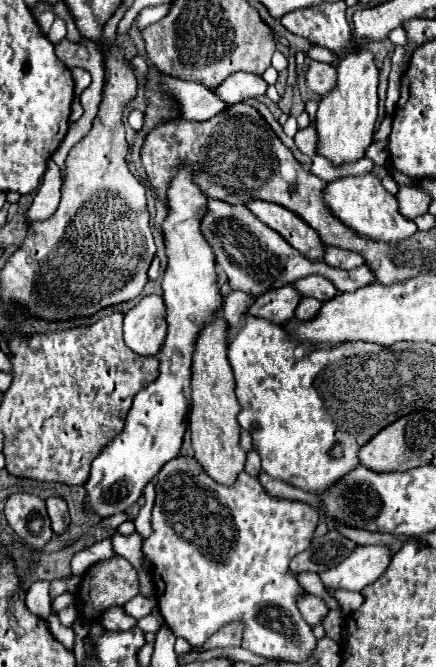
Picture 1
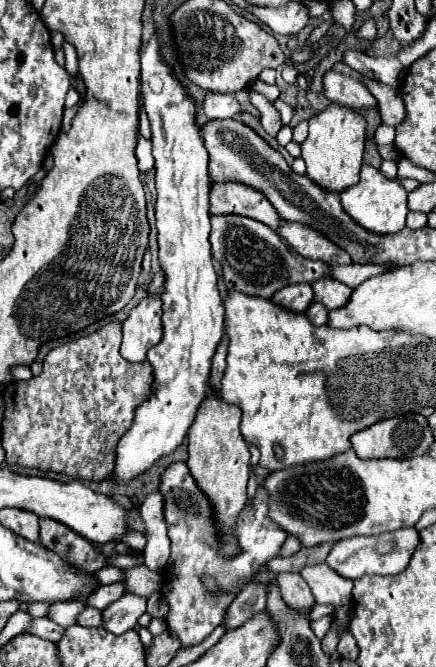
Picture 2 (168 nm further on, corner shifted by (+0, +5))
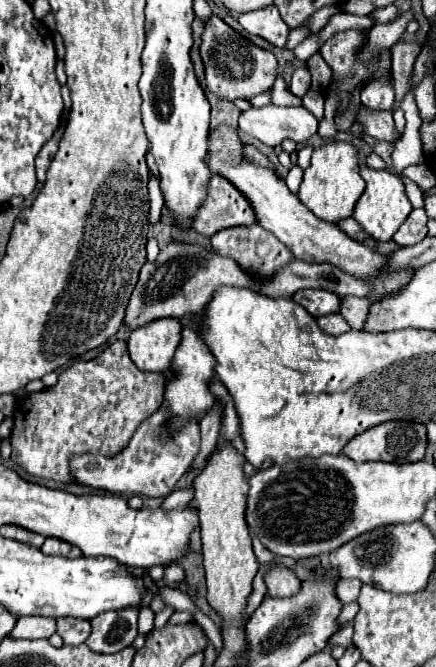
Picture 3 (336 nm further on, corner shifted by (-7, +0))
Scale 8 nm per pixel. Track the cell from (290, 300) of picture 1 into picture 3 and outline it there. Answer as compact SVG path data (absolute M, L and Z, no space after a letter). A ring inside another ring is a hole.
M311 289L297 291L293 295L293 301L303 305L307 309L307 313L311 313L313 317L339 313L339 305L341 305L339 295L329 293L329 291L311 291Z

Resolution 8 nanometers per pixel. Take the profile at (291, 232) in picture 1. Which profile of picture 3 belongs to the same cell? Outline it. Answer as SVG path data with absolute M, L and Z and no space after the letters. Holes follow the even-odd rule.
M211 175L207 197L193 215L191 229L205 237L213 237L217 231L237 225L255 225L251 205L235 187L231 187L231 183L227 183L227 179Z

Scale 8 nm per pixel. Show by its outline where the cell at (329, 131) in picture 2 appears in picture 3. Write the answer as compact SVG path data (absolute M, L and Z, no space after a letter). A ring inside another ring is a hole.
M327 141L323 147L313 151L311 165L303 173L303 183L299 187L299 201L321 221L339 223L353 215L355 203L363 193L363 179L359 175L359 155L351 143Z

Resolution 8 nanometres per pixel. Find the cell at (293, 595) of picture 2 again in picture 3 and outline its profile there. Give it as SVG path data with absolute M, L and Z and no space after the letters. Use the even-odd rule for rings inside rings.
M271 567L263 579L267 585L269 597L291 597L301 587L299 577L285 567Z

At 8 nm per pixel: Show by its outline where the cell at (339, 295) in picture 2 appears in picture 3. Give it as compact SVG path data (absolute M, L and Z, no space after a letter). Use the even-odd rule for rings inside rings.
M341 297L341 315L345 317L345 321L351 325L351 329L357 329L361 331L365 321L367 321L367 315L369 315L369 307L371 307L371 301L367 297Z

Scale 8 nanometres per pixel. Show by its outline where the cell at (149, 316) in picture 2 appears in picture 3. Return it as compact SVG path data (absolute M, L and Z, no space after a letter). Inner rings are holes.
M157 319L151 321L147 327L135 329L127 341L129 357L141 371L153 371L153 373L165 373L171 367L173 355L181 343L181 323L177 319Z

